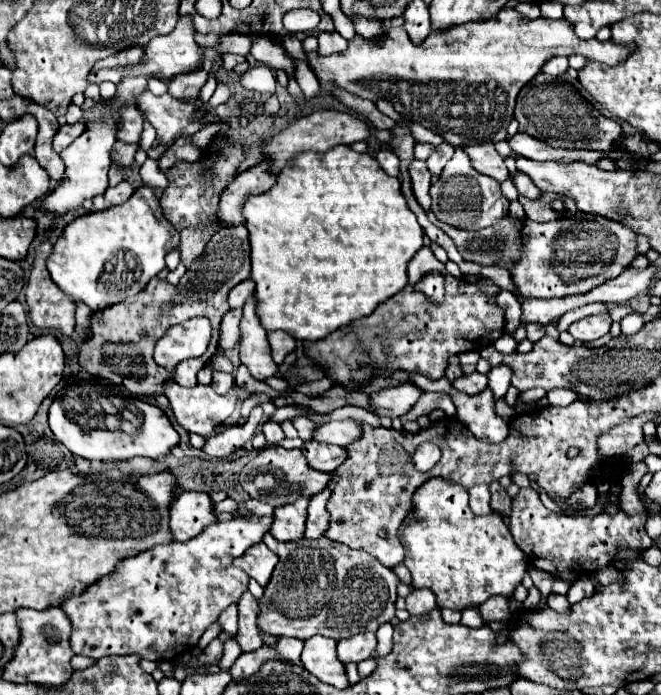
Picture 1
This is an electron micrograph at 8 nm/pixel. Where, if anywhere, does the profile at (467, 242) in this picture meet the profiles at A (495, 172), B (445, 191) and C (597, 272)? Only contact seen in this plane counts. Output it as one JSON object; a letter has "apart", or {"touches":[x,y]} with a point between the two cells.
{"A":"apart","B":{"touches":[484,226]},"C":{"touches":[522,241]}}

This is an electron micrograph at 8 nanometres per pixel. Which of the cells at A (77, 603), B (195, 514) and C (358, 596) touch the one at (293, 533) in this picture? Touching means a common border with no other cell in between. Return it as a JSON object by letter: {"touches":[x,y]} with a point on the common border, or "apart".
{"A":{"touches":[271,523]},"B":"apart","C":{"touches":[283,541]}}

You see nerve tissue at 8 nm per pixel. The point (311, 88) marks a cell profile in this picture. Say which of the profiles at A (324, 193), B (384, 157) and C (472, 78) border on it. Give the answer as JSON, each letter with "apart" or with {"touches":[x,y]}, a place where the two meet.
{"A":"apart","B":"apart","C":{"touches":[317,78]}}

